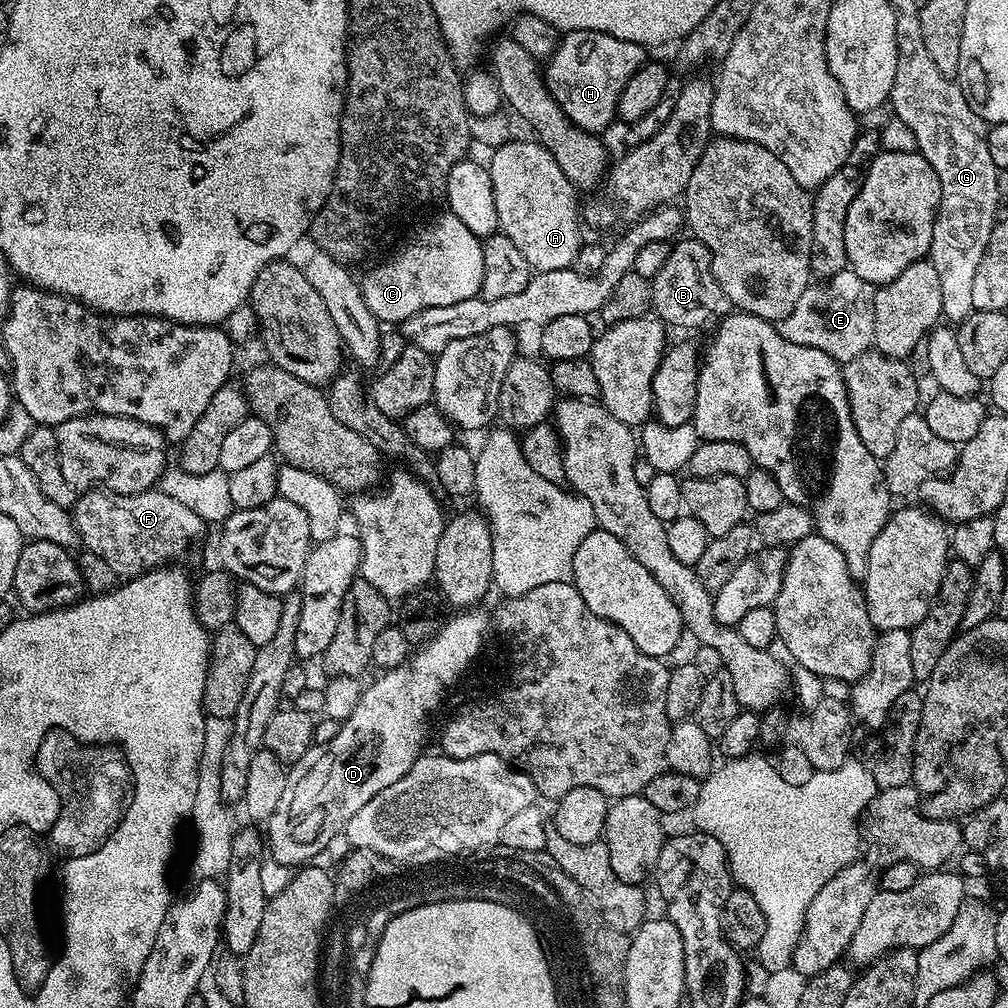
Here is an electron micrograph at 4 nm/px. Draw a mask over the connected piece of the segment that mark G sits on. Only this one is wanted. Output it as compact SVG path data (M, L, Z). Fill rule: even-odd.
M971 106L898 108L893 115L913 131L918 141L917 151L934 167L942 187L928 259L941 279L943 317L959 322L974 310L971 284L1000 211L999 169L988 151L988 124Z

